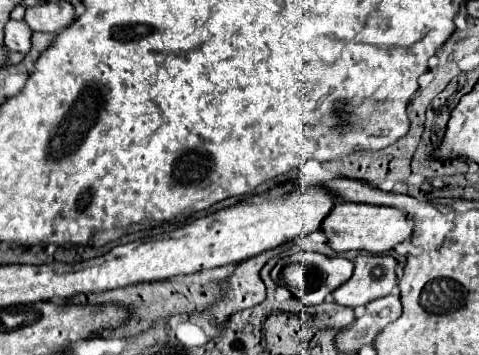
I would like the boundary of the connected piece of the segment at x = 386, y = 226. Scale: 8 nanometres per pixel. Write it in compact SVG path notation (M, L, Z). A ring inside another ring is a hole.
M347 202L347 204L337 204L331 210L331 214L323 220L323 232L329 238L329 246L335 252L365 250L371 254L383 254L383 252L393 250L399 242L411 238L413 222L407 218L405 212L393 206Z

